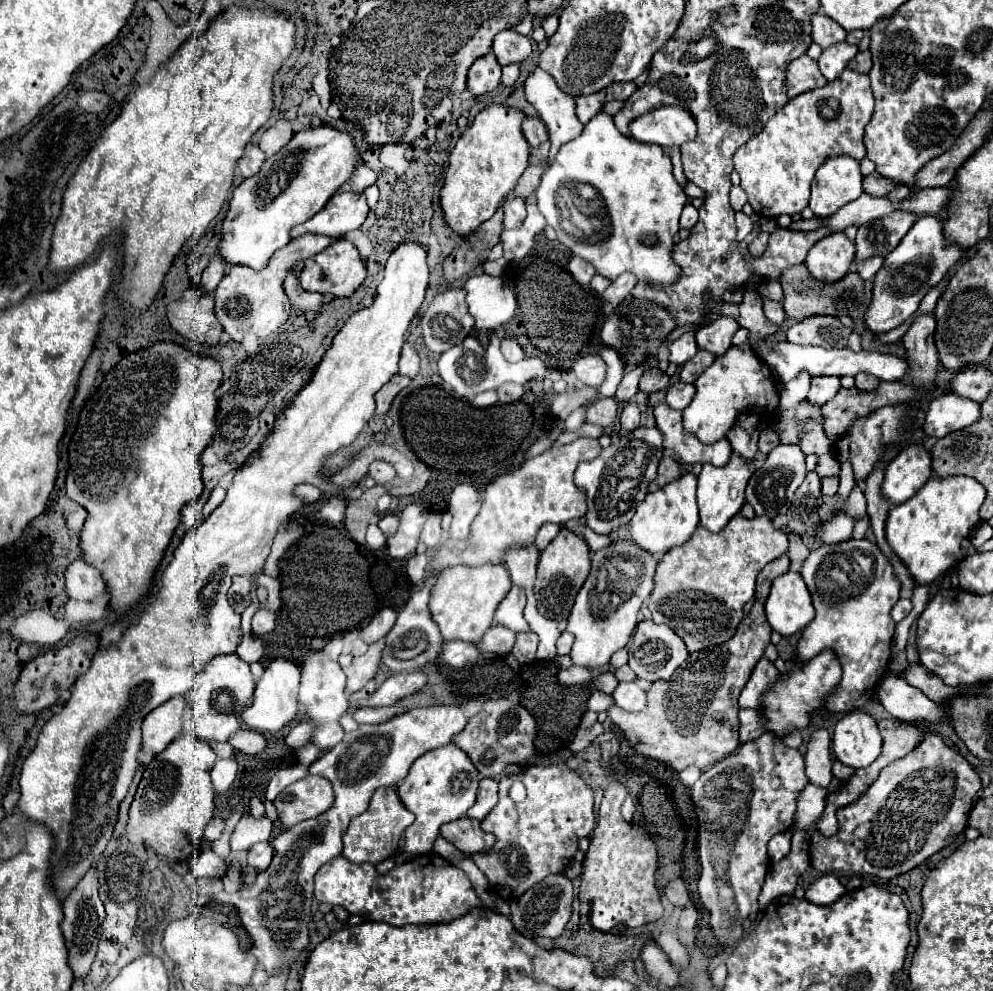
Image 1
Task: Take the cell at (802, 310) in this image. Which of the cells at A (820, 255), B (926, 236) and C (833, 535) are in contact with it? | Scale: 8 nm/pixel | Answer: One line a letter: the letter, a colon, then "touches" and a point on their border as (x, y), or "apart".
A: touches (821, 280)
B: touches (868, 305)
C: apart

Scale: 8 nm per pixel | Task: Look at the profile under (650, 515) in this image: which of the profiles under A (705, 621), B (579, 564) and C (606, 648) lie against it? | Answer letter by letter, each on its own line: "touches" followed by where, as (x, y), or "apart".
A: touches (680, 544)
B: apart
C: touches (643, 548)

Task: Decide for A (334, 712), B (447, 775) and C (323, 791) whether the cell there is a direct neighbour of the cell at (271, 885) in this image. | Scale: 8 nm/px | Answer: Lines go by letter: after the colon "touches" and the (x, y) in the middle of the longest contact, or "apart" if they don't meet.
A: touches (334, 745)
B: touches (418, 757)
C: touches (327, 808)

